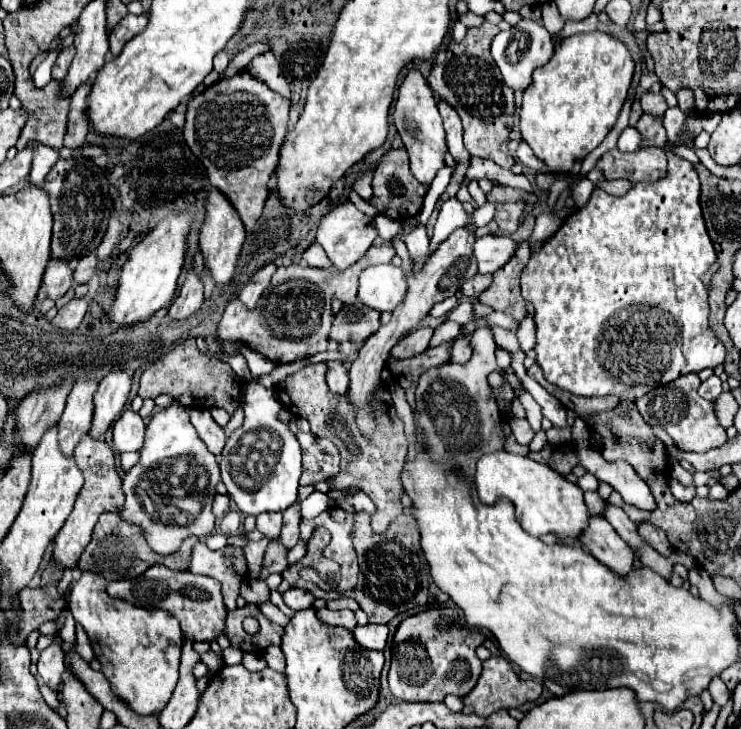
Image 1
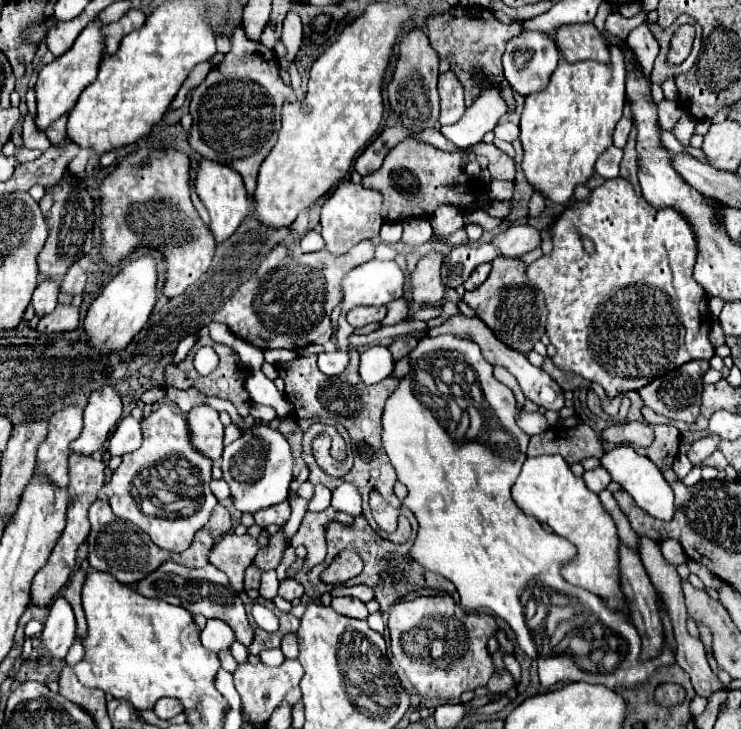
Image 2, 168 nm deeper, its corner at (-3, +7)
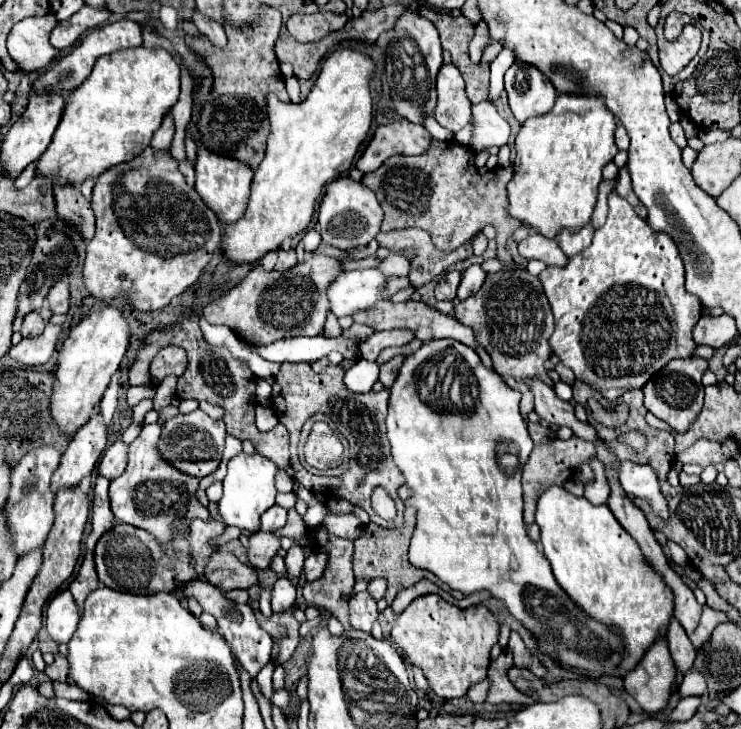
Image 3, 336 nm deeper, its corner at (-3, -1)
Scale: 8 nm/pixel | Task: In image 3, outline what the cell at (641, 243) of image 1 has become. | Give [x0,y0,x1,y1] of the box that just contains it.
[540,192,702,400]

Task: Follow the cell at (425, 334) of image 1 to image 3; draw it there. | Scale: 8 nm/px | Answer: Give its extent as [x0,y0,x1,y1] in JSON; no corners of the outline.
[378,356,404,390]

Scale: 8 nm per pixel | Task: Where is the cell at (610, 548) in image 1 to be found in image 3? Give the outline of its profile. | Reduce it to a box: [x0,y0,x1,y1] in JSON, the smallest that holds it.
[622,638,676,712]

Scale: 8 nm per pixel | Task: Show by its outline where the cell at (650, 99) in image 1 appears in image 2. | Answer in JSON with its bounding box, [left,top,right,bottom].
[658,100,682,130]

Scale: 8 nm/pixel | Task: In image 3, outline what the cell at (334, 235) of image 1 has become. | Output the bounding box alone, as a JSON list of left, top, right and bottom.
[318,176,384,250]

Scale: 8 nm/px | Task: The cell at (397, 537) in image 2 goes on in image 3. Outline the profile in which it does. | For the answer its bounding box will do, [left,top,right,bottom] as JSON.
[272,362,404,528]

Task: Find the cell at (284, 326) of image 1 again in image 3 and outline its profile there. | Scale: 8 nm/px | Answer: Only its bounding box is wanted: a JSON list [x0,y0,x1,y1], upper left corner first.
[204,254,340,344]

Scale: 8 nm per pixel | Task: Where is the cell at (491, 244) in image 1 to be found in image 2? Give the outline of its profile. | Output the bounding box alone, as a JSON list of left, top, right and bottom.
[492,226,540,258]

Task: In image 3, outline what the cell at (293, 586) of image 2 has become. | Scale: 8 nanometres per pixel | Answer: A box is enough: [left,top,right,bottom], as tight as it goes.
[272,578,296,612]

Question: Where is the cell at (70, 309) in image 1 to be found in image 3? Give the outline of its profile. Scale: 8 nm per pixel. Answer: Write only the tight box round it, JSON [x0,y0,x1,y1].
[8,324,62,366]

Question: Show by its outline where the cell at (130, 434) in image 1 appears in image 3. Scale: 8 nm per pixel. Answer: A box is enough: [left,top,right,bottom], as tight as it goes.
[98,440,128,480]

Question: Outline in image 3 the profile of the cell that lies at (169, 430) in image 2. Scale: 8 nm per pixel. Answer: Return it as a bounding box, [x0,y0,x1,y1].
[110,422,210,544]

